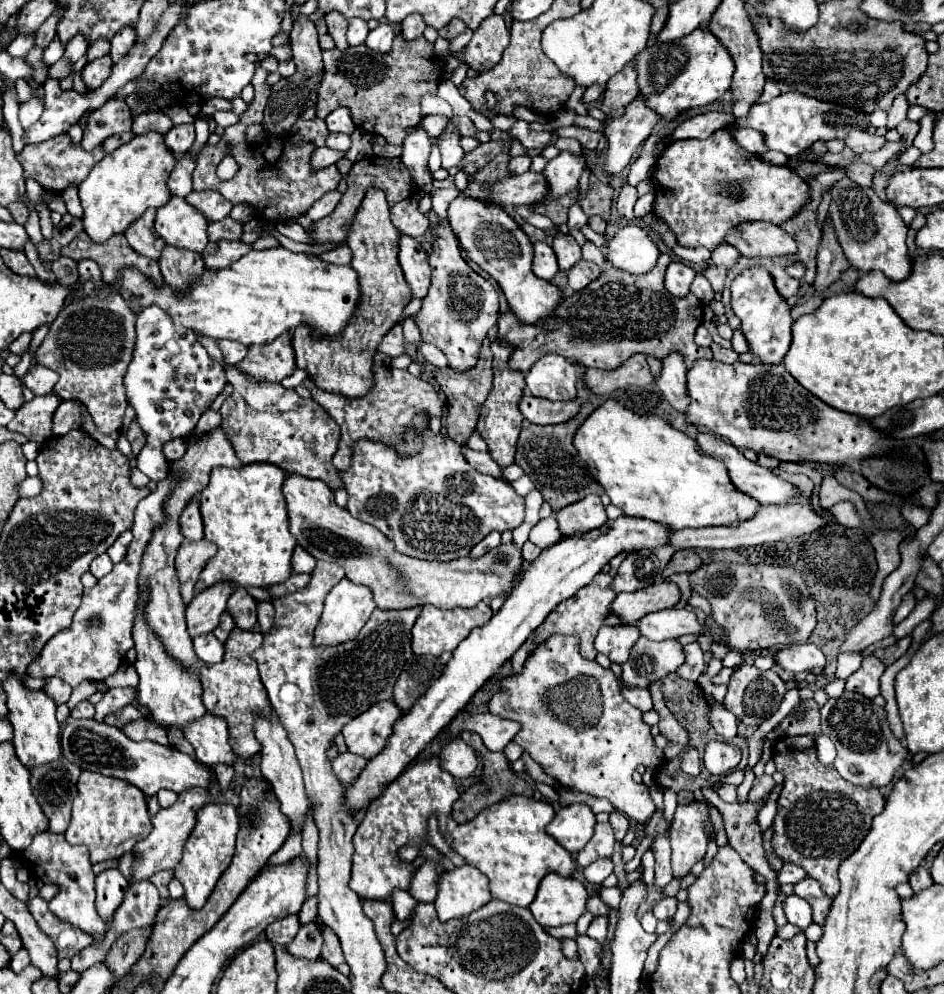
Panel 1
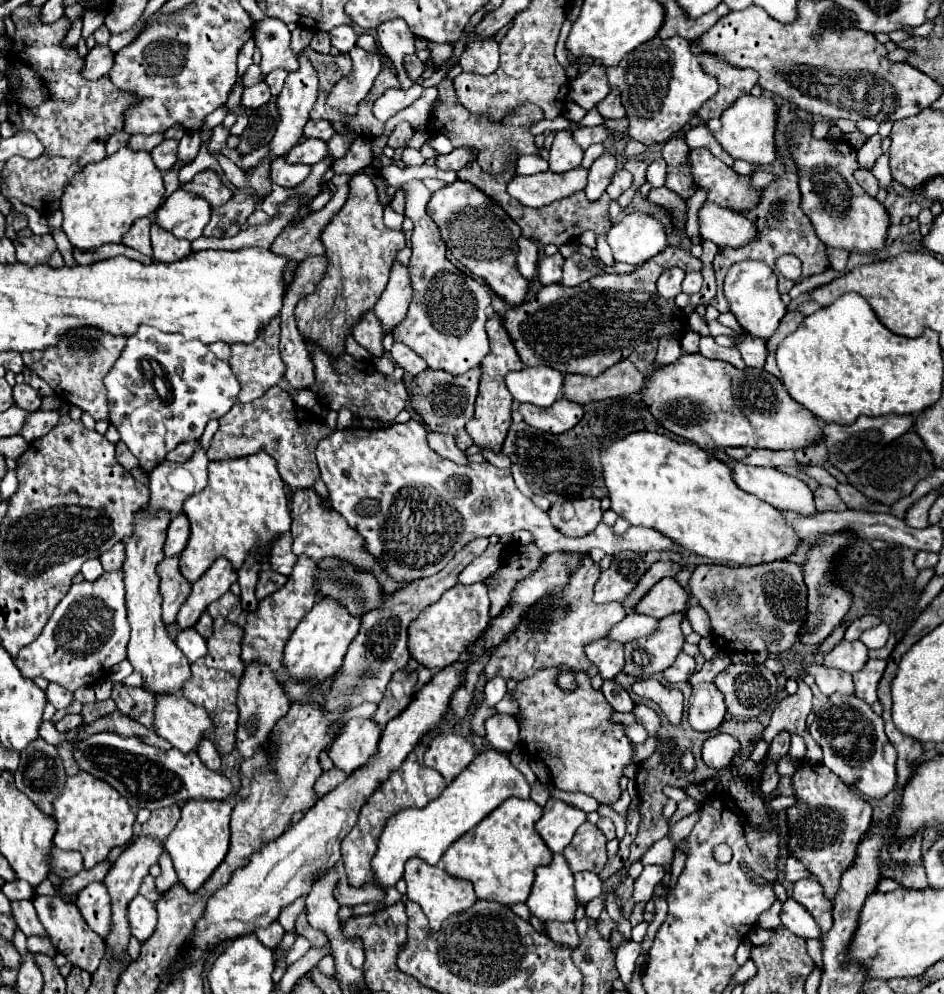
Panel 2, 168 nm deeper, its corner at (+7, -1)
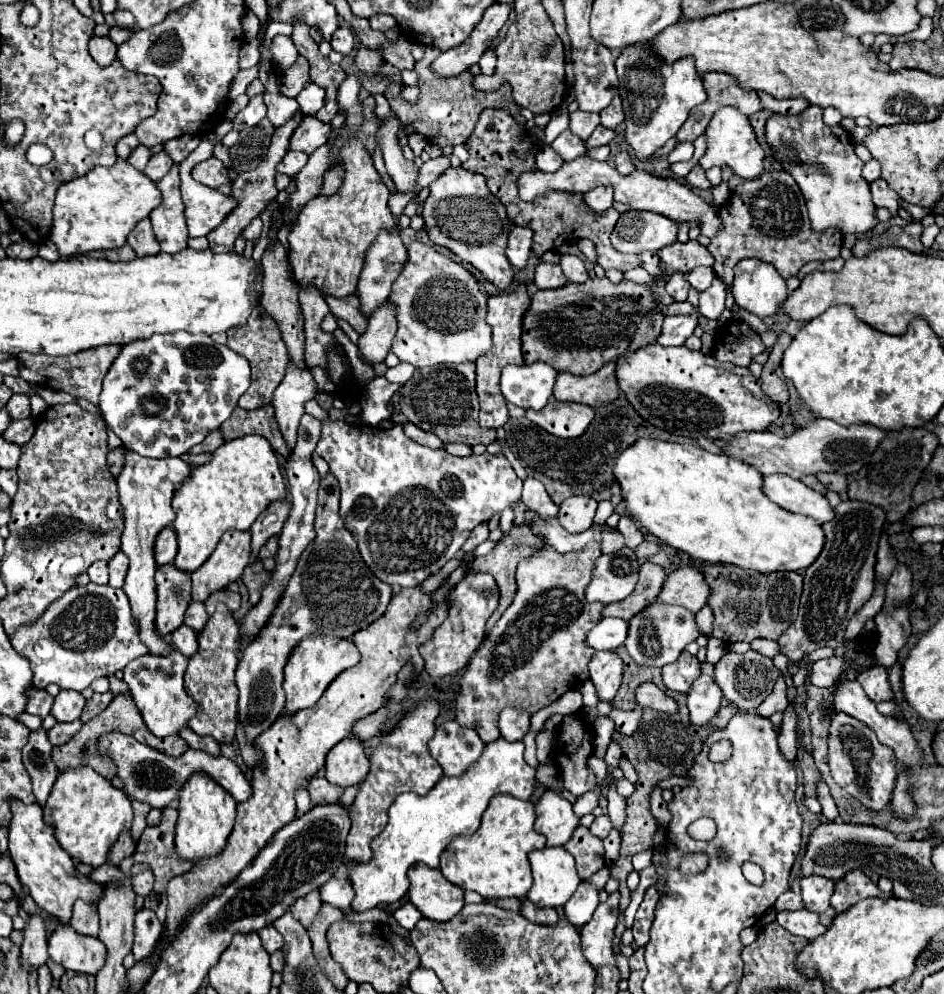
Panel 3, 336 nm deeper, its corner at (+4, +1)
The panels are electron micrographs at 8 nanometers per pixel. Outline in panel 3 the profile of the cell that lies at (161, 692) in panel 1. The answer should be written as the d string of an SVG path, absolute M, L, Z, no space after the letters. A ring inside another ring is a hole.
M127 452L125 468L117 478L119 484L119 500L125 516L125 530L121 536L121 550L127 554L129 570L125 576L123 592L127 594L133 610L133 618L139 628L139 638L147 646L147 650L155 656L165 656L173 652L173 646L167 644L159 632L155 630L155 580L153 574L157 570L155 562L155 538L159 532L175 520L175 512L171 508L171 500L175 490L183 484L183 480L191 474L189 464L181 458L143 458L135 452Z

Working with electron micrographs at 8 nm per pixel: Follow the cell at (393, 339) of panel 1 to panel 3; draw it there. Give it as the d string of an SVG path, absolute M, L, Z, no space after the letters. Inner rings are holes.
M349 296L349 298L327 298L327 304L331 308L331 314L335 318L341 318L345 322L349 322L357 334L363 334L369 326L369 318L363 316L361 312L361 304L357 296Z

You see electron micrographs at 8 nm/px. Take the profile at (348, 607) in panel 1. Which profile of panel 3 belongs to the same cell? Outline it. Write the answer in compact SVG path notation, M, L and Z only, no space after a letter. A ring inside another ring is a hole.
M313 636L301 640L289 654L287 666L285 666L285 682L283 690L287 696L285 714L293 714L301 708L313 706L321 694L325 692L327 684L335 680L335 676L359 662L359 650L349 638L337 638L337 636Z

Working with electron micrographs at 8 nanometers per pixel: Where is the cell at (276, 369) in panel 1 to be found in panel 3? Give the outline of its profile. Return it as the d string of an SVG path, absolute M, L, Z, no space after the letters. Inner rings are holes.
M257 306L251 314L251 320L247 320L247 324L243 324L243 328L231 328L231 332L227 332L227 336L229 336L227 346L231 350L235 350L237 354L245 356L249 360L249 366L251 366L251 386L239 398L239 406L245 410L253 410L253 408L259 408L263 404L269 404L275 388L279 386L279 382L285 376L285 366L289 362L287 348L283 344L277 320L273 316L269 316L263 306Z

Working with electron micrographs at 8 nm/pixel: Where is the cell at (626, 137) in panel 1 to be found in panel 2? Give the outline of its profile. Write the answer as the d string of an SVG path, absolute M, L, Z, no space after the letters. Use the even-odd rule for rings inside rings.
M608 152L592 164L588 174L588 186L584 188L588 200L594 202L606 192L616 168L618 168L618 160L614 158L614 154L608 154Z

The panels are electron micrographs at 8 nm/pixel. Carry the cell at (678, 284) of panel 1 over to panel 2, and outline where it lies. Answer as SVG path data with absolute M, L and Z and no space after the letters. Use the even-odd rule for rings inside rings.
M668 268L660 274L658 278L658 292L664 298L676 298L676 294L682 292L682 280L684 280L684 270L680 268Z

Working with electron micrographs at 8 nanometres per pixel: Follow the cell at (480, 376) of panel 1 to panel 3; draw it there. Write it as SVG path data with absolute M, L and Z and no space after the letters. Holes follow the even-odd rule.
M443 364L419 368L413 378L401 388L401 412L409 422L417 424L423 430L435 432L443 442L461 442L461 444L491 444L495 440L495 430L481 428L477 422L479 400L475 394L475 364Z

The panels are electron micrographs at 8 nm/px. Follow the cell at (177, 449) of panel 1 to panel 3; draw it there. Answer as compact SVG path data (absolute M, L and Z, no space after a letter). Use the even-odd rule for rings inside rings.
M215 430L215 432L211 432L201 444L197 444L195 448L191 448L191 452L189 454L201 454L201 452L213 452L213 450L217 450L219 446L223 444L223 438L219 436L219 430Z

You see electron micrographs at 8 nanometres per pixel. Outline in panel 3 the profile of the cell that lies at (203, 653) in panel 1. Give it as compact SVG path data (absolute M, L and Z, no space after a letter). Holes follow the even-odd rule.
M185 624L175 630L173 642L175 642L175 648L177 648L183 656L187 656L187 658L191 658L191 656L197 652L197 646L199 646L197 634L193 632L193 628L187 628Z

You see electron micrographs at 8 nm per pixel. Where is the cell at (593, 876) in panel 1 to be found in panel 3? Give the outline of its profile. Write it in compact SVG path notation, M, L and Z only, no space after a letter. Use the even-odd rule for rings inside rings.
M603 868L579 884L579 888L571 896L571 900L565 904L567 920L573 926L581 928L583 924L587 924L591 920L591 916L599 904L599 892L605 888L607 880L609 880L609 870Z

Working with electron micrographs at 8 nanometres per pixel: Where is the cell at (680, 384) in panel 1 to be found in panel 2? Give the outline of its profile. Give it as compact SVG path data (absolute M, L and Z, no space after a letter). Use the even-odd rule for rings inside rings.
M662 336L660 338L660 346L658 346L658 354L656 354L656 360L654 360L654 366L664 366L664 364L670 364L670 362L676 362L682 354L682 348L680 348L680 338L668 338L668 336Z

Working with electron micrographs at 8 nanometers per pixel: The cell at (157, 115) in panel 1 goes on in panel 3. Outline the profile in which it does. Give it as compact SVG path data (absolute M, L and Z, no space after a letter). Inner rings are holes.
M139 144L139 146L137 146L137 148L131 152L131 156L129 156L127 160L129 160L129 164L133 164L135 168L143 170L143 168L147 166L149 158L151 158L151 148L147 148L147 146Z

